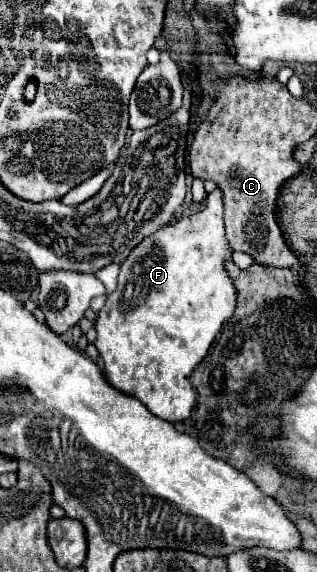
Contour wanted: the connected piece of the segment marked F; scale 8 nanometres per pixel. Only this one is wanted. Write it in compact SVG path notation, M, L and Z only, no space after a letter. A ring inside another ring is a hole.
M215 189L207 195L205 207L199 213L159 227L155 235L145 237L133 249L133 253L121 263L115 293L107 295L107 303L95 321L95 347L101 353L109 383L119 391L137 397L153 415L171 423L183 421L191 415L195 403L191 371L207 355L209 345L223 323L233 317L237 289L225 269L225 261L231 261L231 255L233 251L223 229L221 191Z

